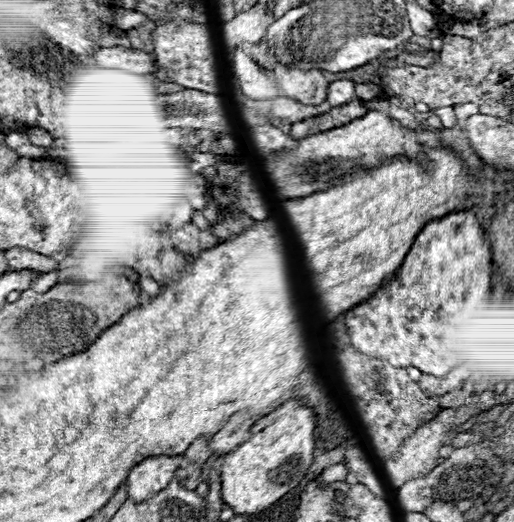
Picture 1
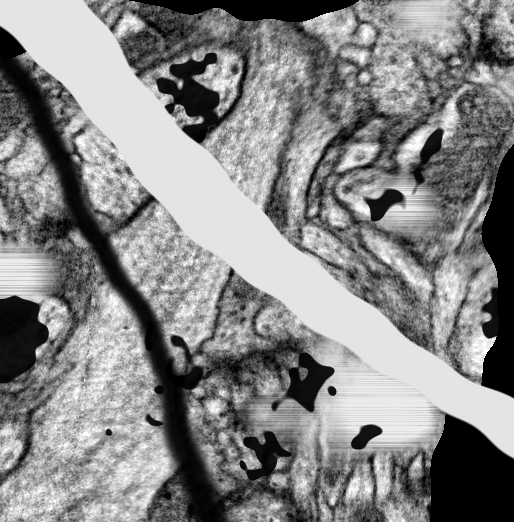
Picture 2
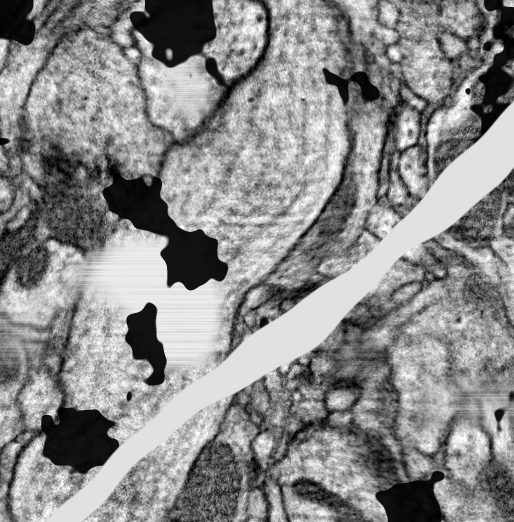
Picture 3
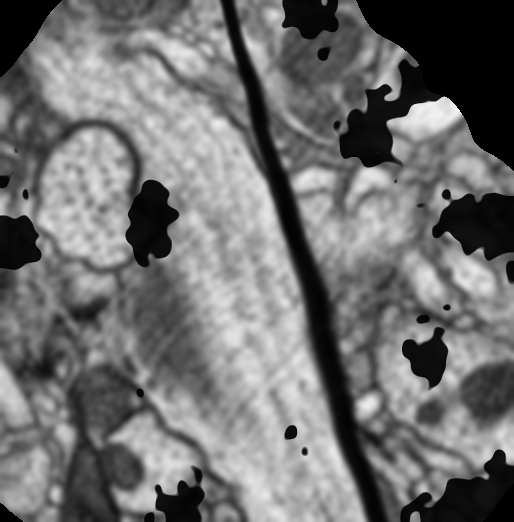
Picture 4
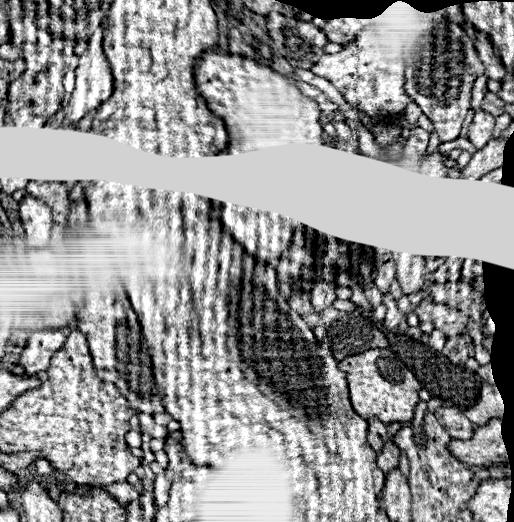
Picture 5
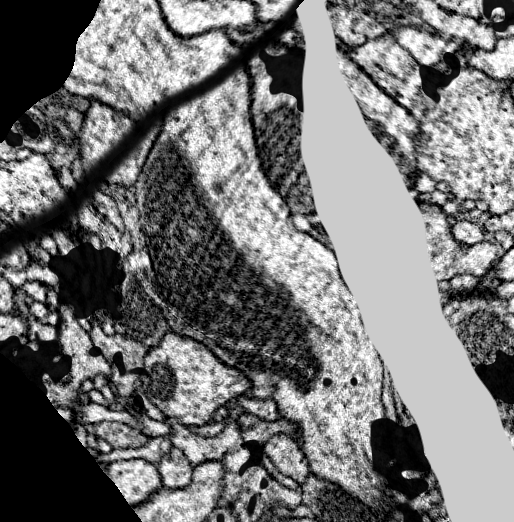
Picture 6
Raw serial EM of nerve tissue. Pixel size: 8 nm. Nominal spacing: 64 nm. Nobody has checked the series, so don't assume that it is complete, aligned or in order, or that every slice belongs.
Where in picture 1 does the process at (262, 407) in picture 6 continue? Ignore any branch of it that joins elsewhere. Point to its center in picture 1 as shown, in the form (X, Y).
(234, 431)

